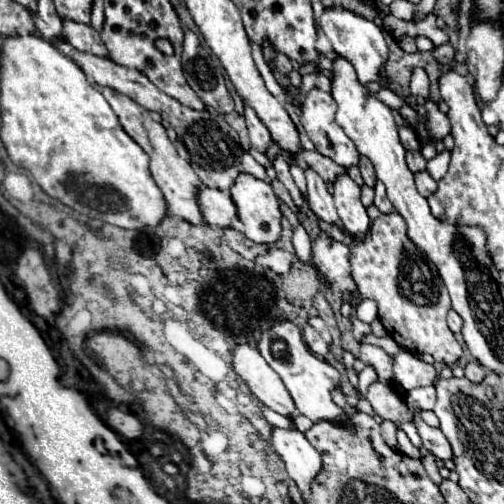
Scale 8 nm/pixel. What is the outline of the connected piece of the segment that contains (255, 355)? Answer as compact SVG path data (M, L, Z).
M243 344L235 348L233 354L233 366L235 372L249 384L251 392L257 396L259 402L263 402L267 408L275 410L283 418L297 418L299 412L293 406L293 400L289 398L289 392L281 378L267 366L263 356L257 348Z

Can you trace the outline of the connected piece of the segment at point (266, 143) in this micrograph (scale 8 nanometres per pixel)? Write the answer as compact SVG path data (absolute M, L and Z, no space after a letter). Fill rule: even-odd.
M245 106L245 120L247 120L247 128L249 128L249 138L251 138L251 146L261 152L267 154L267 148L271 146L271 136L269 130L261 124L261 120L255 116L255 112Z

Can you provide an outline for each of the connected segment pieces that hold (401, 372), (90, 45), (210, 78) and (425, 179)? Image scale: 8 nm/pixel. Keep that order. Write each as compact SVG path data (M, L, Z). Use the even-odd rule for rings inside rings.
M405 348L393 356L393 388L399 394L407 394L413 388L421 388L433 384L437 378L435 366L419 360Z
M63 22L63 28L65 28L65 36L79 50L89 50L89 54L101 54L101 58L107 58L109 56L105 44L101 42L99 32L95 32L93 26L75 24L75 22Z
M185 28L183 70L195 94L215 112L227 114L233 110L233 98L225 86L225 70L215 54L201 44L199 36Z
M427 172L415 174L415 184L417 184L419 194L425 196L425 198L429 198L429 194L435 194L437 192L437 182Z

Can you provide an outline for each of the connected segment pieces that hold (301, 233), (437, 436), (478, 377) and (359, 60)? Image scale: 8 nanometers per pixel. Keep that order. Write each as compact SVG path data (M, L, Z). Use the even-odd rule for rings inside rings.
M299 224L297 230L295 230L295 234L293 234L293 250L295 250L295 254L297 254L299 260L303 260L305 264L311 264L311 260L309 260L311 238L309 238L309 234L307 234L307 230L305 230L303 224Z
M415 420L415 424L417 424L417 430L419 430L419 434L421 434L421 440L423 440L423 446L429 450L429 452L433 452L437 458L441 458L441 460L449 460L449 458L453 458L453 450L451 450L451 446L449 446L449 440L445 438L445 434L439 430L439 428L431 428L431 426L427 426L423 420Z
M475 362L475 364L467 364L465 366L465 376L471 380L471 382L481 382L485 378L485 368Z
M331 6L331 8L323 10L323 14L319 18L319 28L331 40L335 52L339 52L343 58L349 58L349 62L357 70L361 84L379 80L379 70L385 66L389 52L387 52L387 44L383 38L383 30L375 22L371 22L343 6Z

